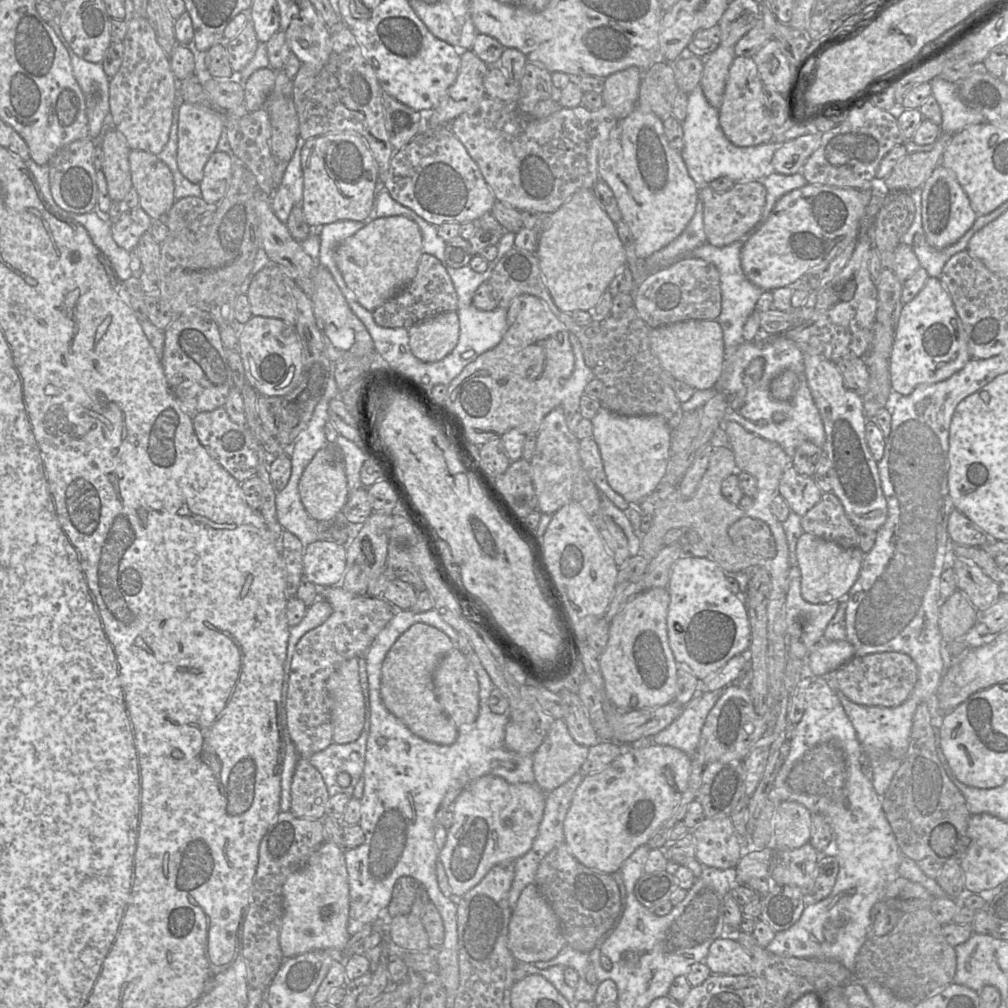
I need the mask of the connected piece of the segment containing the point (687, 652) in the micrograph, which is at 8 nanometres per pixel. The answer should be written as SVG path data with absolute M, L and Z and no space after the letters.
M680 557L671 568L666 588L670 596L666 619L668 642L677 663L687 665L689 671L702 680L717 673L732 657L748 654L751 631L745 594L730 591L724 571L713 559Z

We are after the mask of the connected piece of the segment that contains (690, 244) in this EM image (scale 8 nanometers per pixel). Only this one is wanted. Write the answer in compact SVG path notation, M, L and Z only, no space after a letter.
M698 199L694 216L685 230L670 244L645 259L644 267L647 273L668 267L678 259L691 255L697 247L706 242L703 223L703 203L701 199Z

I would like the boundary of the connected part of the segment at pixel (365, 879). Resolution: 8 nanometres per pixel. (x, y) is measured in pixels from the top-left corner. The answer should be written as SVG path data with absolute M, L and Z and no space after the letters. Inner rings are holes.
M435 609L421 613L397 610L365 653L371 712L363 770L364 792L360 800L359 825L365 840L360 846L344 851L349 883L347 931L352 936L366 924L372 924L374 932L387 934L390 919L386 916L386 909L394 884L402 876L415 879L426 889L444 924L444 942L437 952L437 978L445 988L450 1005L450 1000L455 998L459 987L457 900L444 896L438 886L436 863L439 850L434 839L436 812L452 782L460 777L468 777L473 782L492 774L510 784L535 784L535 778L533 755L520 755L509 751L505 746L505 728L510 718L507 714L495 714L490 710L488 699L496 687L474 651L465 656L479 681L479 713L473 723L463 724L458 728L458 736L453 744L439 745L419 738L387 710L381 697L382 664L396 640L419 622L443 631L453 645L457 646L458 632ZM492 760L513 762L515 769L507 770L501 764L492 768Z

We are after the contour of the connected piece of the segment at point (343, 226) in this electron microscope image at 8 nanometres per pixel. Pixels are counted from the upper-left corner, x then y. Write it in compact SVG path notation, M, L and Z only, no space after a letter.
M375 200L369 216L364 221L341 220L326 224L319 228L320 252L318 263L330 271L344 297L345 295L342 288L345 287L348 289L348 287L334 260L335 249L341 242L353 236L357 231L376 218Z

